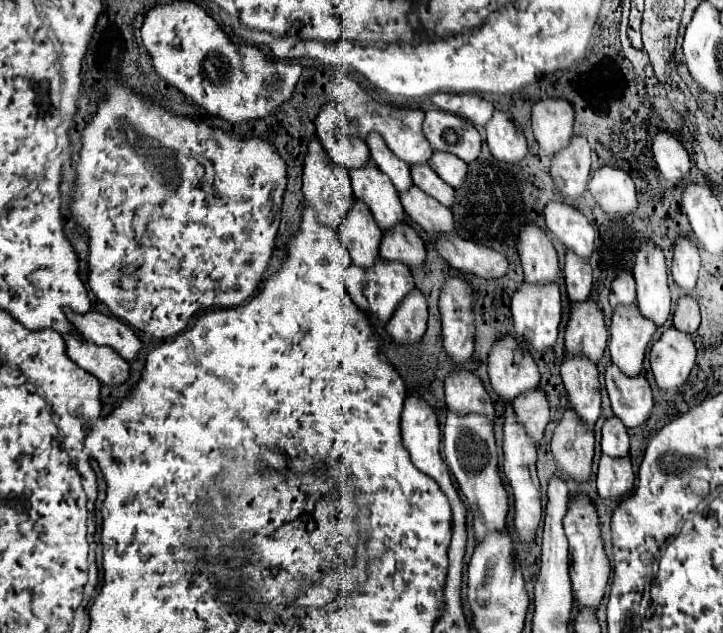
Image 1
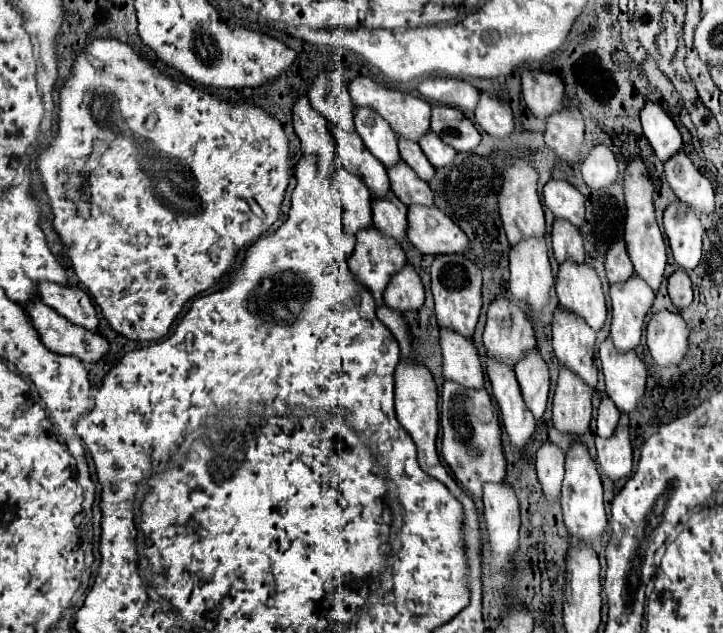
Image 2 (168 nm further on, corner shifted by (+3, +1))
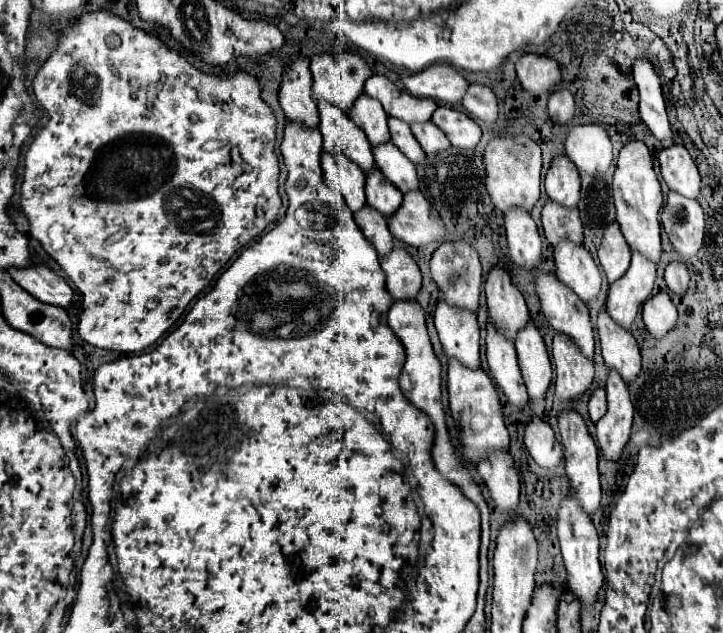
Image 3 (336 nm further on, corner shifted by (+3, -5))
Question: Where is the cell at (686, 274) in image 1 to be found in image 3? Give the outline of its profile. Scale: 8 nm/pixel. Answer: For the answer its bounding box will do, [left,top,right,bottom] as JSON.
[660,192,704,258]

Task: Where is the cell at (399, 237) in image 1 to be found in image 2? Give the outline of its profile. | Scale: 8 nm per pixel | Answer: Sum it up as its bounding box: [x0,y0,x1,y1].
[372,192,408,240]

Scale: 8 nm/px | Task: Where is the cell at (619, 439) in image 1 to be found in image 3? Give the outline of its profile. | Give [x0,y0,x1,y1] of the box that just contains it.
[588,388,606,422]

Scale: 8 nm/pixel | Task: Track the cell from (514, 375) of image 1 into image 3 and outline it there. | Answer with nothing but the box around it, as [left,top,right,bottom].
[484,266,530,340]

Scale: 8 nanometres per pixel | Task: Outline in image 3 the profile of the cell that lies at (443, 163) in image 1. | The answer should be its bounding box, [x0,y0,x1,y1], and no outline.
[412,122,450,154]

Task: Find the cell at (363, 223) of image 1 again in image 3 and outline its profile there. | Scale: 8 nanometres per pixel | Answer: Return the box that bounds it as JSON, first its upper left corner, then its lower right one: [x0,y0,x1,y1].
[322,150,366,212]

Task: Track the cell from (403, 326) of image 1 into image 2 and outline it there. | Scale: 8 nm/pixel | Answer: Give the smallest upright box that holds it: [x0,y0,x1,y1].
[384,264,424,312]

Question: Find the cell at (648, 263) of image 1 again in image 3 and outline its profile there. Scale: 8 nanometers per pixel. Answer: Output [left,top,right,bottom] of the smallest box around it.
[614,140,662,262]

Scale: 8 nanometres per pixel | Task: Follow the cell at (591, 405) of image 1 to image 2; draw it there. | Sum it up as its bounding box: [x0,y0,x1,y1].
[552,306,598,390]

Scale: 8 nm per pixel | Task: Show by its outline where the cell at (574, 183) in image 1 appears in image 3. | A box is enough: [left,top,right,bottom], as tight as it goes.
[548,88,576,124]

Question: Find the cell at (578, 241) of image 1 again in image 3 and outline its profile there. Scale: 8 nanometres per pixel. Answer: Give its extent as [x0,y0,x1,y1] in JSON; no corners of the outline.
[544,156,580,206]

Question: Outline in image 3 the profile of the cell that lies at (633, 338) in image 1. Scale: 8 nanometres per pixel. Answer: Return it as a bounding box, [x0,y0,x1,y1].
[608,254,656,328]

